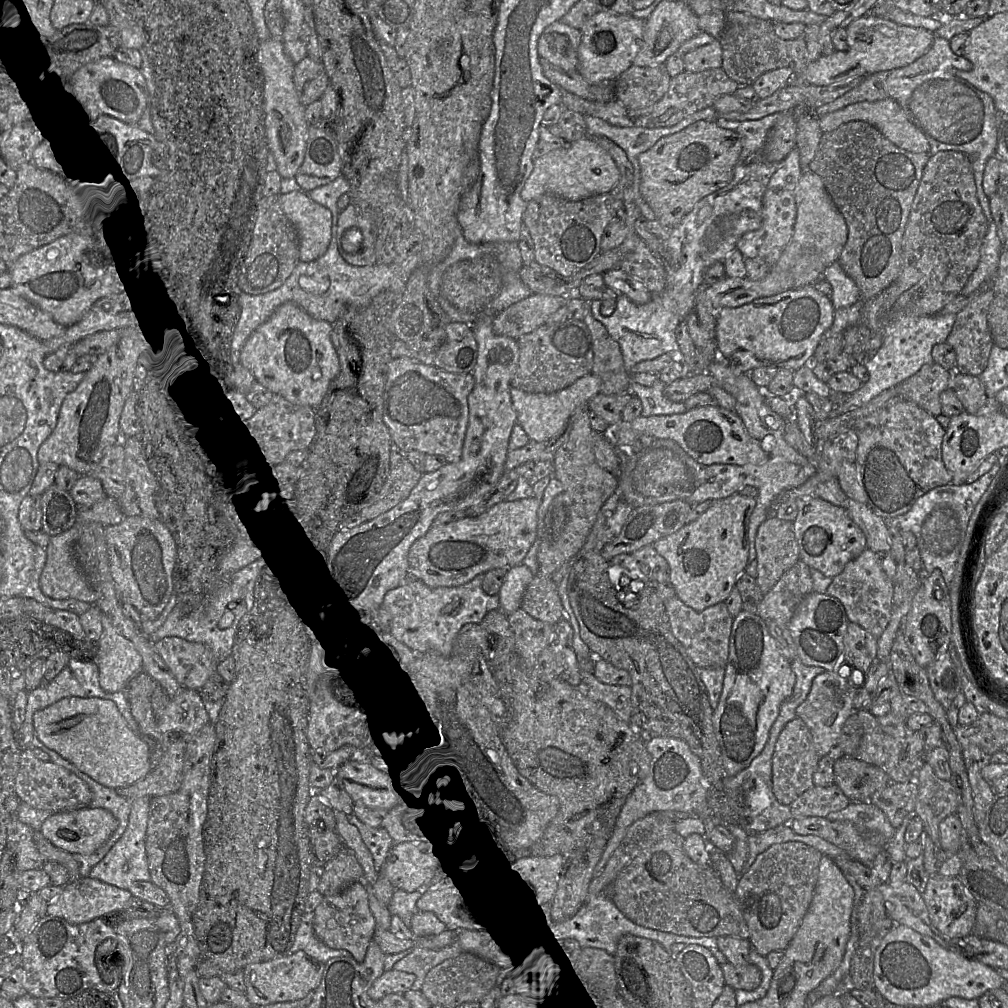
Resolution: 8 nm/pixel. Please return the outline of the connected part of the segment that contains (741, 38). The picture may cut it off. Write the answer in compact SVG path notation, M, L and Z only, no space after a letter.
M729 10L718 39L722 48L721 67L739 85L752 84L763 73L782 67L792 68L795 74L803 73L811 62L822 55L819 31L820 25L806 25L799 37L784 40L775 34L773 22L746 12Z

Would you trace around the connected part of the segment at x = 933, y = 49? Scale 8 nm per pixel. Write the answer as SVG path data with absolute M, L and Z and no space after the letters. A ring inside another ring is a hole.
M935 37L933 44L928 51L914 62L899 68L879 71L867 75L857 87L834 101L813 109L813 112L817 118L821 118L826 114L843 109L848 105L864 101L875 102L891 98L901 106L911 121L923 131L930 145L930 156L940 151L959 151L970 159L974 171L977 197L988 222L988 230L980 250L981 256L979 263L960 292L960 294L970 295L972 292L982 290L987 283L992 281L998 270L1000 255L1004 246L1003 242L997 235L996 224L990 210L990 198L985 194L982 185L987 160L996 152L998 120L1000 114L995 108L993 99L987 93L974 87L968 81L953 75L952 68L961 71L970 71L973 68L973 64L964 56L956 55L951 49L949 40L942 37Z

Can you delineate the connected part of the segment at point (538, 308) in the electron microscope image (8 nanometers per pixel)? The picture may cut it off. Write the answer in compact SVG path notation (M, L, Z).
M532 294L498 313L493 319L493 331L517 340L545 325L550 316L568 301L568 296Z

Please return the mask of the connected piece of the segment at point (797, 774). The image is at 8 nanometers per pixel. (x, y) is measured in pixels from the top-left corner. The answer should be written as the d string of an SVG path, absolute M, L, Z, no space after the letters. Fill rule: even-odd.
M798 717L788 722L777 739L772 757L771 788L780 804L789 806L802 793L814 786L813 774L818 761L819 757L807 725Z

